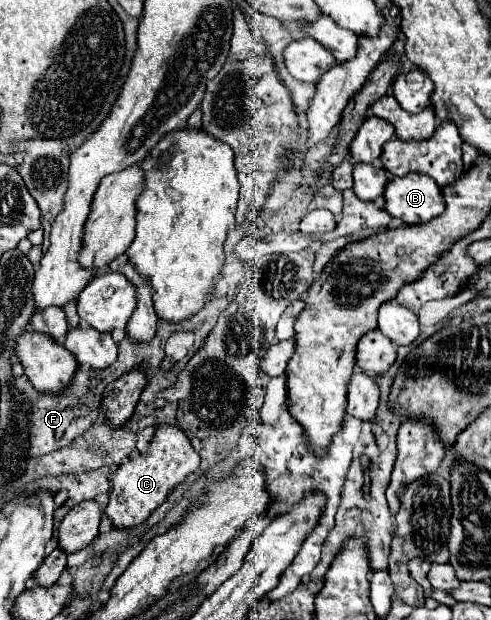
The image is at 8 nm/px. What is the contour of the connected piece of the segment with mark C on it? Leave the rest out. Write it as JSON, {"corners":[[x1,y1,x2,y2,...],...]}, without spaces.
{"corners":[[161,424,149,444,147,454,133,454,127,464,119,466,111,476,111,498,105,506,105,514,111,520,113,528,131,528,145,522,151,512,161,506,169,492,185,482,189,474,195,474,201,466,199,454,191,448,187,436,175,428]]}

